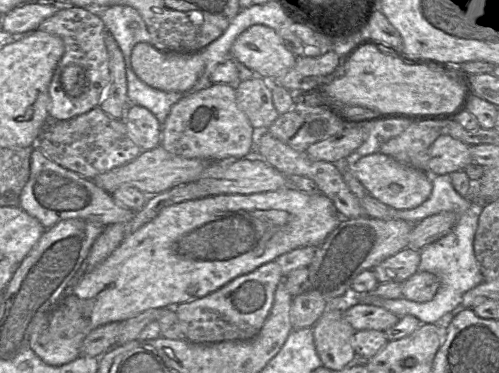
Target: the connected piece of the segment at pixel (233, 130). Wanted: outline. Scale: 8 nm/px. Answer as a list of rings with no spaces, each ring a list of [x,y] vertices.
[[[213,84],[172,106],[162,125],[161,146],[184,158],[240,159],[252,155],[257,132],[237,104],[235,86]]]

